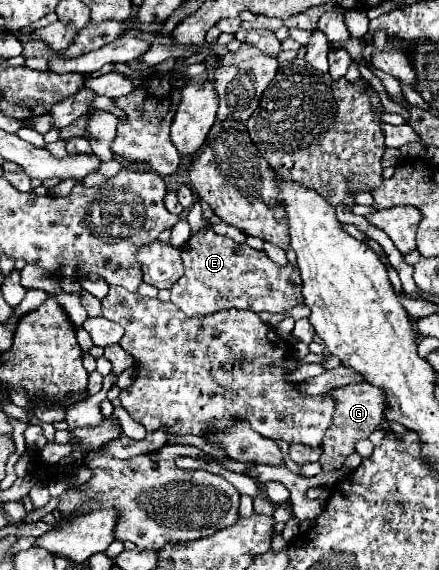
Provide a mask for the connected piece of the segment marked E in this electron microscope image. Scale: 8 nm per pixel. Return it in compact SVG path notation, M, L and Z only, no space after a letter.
M202 229L198 231L184 247L182 247L182 259L184 259L184 275L172 285L172 303L178 305L186 315L208 315L220 309L250 309L256 313L270 311L270 313L286 313L294 305L302 303L300 295L300 285L292 283L290 277L298 269L296 265L288 263L284 267L276 265L264 251L256 251L248 247L246 243L240 245L228 237L216 235L212 229Z

